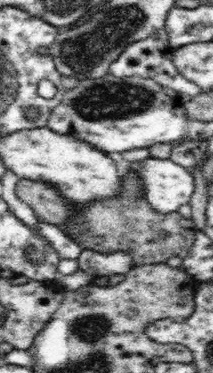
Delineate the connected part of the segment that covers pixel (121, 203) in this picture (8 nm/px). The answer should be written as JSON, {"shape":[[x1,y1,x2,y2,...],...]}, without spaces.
{"shape":[[123,167,119,187,119,196,115,194,87,204,73,204,49,183,19,179,16,195,34,210,38,220,57,226,83,249,96,253,129,253,133,257,133,266,168,262,171,257,183,260,195,240,197,230,193,221,182,217,178,211,157,212,145,197,138,172,132,168]]}

